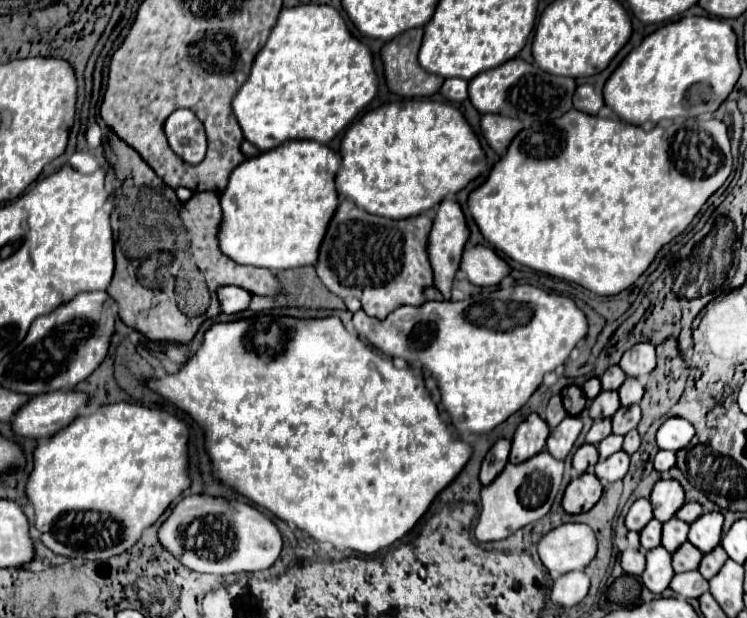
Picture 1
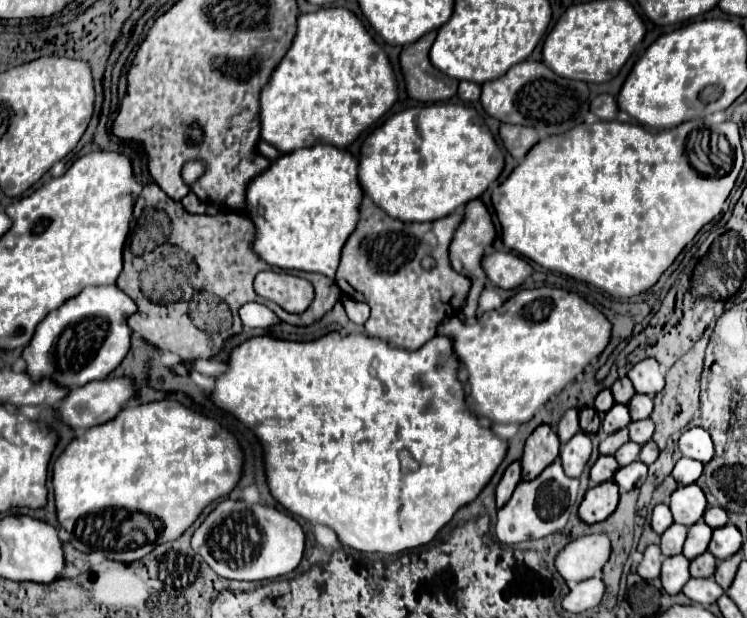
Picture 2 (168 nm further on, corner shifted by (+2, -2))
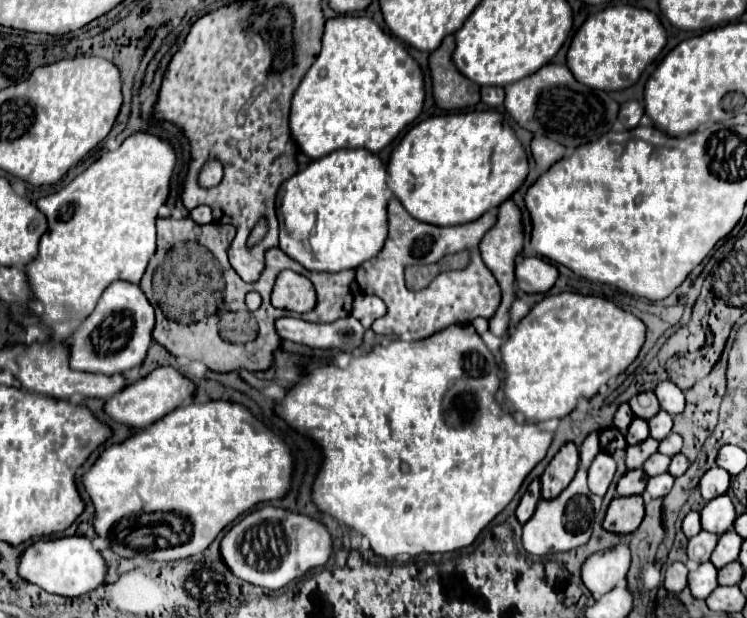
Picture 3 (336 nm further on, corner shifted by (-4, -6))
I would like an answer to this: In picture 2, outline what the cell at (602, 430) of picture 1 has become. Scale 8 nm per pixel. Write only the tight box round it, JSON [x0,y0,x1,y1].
[599,429,629,455]

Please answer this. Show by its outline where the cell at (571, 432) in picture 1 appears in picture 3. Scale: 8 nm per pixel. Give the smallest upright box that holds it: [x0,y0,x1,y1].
[589,453,617,497]

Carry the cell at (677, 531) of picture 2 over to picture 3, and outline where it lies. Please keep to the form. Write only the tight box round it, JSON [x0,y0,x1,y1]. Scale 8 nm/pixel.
[687,531,719,569]

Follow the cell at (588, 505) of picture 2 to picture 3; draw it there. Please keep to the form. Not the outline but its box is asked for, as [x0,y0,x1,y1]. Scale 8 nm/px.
[603,495,645,535]

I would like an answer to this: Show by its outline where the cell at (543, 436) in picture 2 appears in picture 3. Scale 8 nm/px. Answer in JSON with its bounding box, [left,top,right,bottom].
[541,443,579,499]

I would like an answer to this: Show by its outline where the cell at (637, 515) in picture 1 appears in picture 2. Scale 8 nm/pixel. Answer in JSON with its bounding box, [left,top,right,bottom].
[649,503,673,533]

